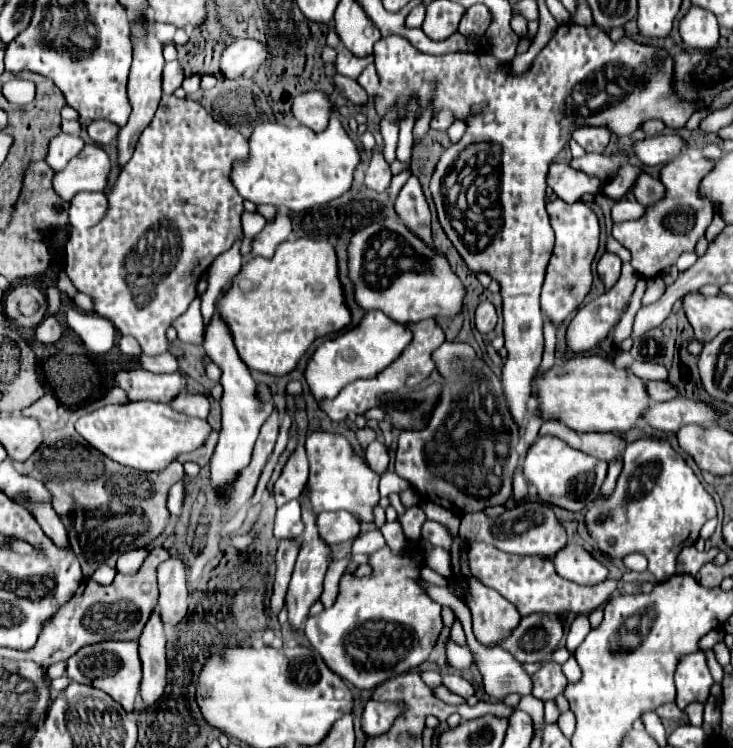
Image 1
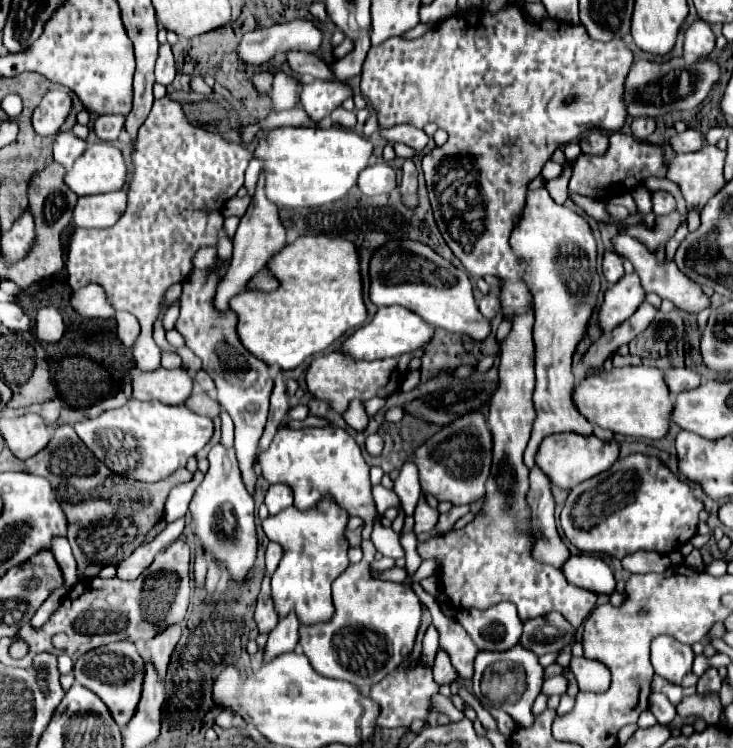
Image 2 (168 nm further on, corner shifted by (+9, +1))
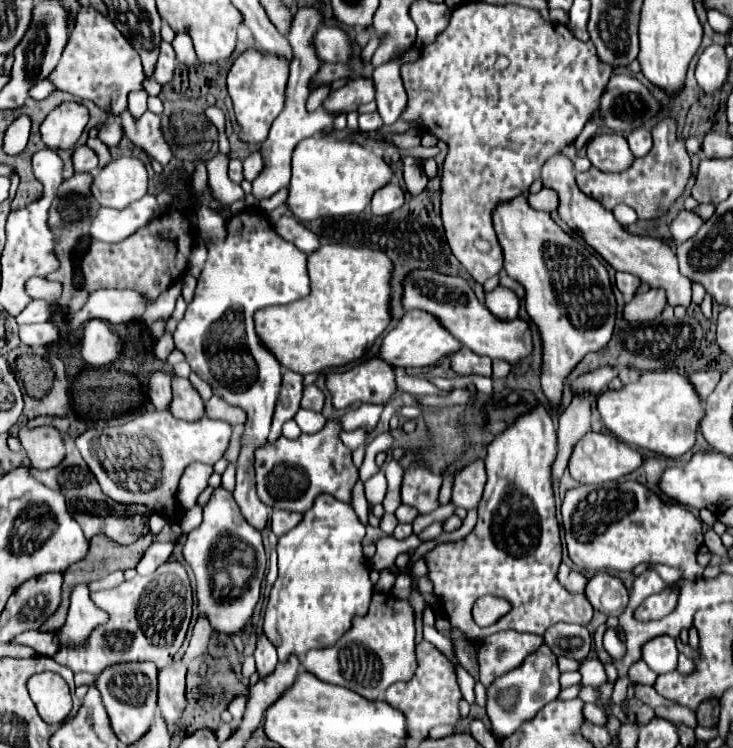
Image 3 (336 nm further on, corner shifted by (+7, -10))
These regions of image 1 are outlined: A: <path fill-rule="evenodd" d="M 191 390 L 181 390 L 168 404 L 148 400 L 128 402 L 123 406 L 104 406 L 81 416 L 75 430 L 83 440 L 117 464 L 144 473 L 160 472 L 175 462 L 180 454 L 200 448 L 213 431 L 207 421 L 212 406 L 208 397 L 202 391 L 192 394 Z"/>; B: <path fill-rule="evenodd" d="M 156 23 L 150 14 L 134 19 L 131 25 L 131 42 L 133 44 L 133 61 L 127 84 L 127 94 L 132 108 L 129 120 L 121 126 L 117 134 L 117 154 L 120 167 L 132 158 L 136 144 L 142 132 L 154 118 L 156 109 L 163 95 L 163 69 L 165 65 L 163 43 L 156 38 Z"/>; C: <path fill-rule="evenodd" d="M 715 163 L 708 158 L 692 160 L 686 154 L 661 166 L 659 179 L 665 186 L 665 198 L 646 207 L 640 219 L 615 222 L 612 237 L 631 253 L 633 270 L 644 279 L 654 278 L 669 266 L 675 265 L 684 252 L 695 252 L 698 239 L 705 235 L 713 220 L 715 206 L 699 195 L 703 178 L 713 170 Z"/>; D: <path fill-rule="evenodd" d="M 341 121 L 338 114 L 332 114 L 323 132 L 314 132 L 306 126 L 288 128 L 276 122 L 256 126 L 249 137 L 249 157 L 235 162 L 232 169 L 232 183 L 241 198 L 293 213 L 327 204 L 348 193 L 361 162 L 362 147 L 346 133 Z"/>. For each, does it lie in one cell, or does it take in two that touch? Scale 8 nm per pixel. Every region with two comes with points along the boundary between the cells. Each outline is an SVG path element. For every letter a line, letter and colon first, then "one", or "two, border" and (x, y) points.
A: two, border (168, 403), (175, 409), (188, 415), (206, 419)
B: one
C: one
D: one

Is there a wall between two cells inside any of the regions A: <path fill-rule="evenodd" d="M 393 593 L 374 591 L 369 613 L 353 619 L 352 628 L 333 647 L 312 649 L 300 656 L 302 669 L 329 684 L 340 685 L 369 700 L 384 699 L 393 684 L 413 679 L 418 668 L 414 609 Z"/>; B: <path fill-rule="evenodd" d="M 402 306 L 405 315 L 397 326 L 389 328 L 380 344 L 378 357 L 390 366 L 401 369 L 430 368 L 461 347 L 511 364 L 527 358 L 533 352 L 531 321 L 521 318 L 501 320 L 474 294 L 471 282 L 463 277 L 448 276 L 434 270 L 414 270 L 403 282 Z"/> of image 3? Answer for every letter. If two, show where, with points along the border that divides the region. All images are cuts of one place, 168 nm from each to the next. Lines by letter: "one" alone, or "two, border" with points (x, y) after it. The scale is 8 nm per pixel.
A: one
B: two, border (405, 311), (418, 308), (431, 312), (462, 346)

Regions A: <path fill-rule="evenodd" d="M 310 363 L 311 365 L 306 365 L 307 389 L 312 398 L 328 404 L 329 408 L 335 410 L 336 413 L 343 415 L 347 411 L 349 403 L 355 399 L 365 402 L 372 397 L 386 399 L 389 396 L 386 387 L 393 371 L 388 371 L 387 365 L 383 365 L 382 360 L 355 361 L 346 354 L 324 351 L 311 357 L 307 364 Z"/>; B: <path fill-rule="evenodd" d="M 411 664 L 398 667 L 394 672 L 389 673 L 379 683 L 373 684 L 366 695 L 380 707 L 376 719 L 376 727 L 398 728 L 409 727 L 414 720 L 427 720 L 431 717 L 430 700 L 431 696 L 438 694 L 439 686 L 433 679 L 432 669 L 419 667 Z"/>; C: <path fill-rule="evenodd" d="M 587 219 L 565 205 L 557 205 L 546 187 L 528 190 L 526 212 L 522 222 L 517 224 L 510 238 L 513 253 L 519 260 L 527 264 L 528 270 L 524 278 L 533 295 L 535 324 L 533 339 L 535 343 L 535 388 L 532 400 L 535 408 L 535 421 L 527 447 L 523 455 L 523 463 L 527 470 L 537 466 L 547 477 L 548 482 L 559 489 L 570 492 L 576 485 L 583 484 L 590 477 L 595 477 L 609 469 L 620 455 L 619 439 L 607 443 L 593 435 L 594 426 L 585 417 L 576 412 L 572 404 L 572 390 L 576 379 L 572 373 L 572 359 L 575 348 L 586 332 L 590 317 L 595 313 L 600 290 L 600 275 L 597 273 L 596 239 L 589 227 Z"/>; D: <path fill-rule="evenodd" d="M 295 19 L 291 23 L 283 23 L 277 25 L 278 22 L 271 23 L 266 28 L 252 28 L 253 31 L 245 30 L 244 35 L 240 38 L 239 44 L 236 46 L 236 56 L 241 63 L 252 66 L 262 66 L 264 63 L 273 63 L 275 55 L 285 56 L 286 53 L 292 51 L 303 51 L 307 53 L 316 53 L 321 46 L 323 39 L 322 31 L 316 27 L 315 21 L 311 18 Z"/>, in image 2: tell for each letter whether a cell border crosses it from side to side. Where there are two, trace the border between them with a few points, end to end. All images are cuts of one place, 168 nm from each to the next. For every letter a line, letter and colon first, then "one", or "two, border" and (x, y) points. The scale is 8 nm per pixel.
A: one
B: one
C: two, border (592, 435), (583, 436), (576, 432), (547, 434), (535, 449), (533, 456), (534, 465)
D: one

